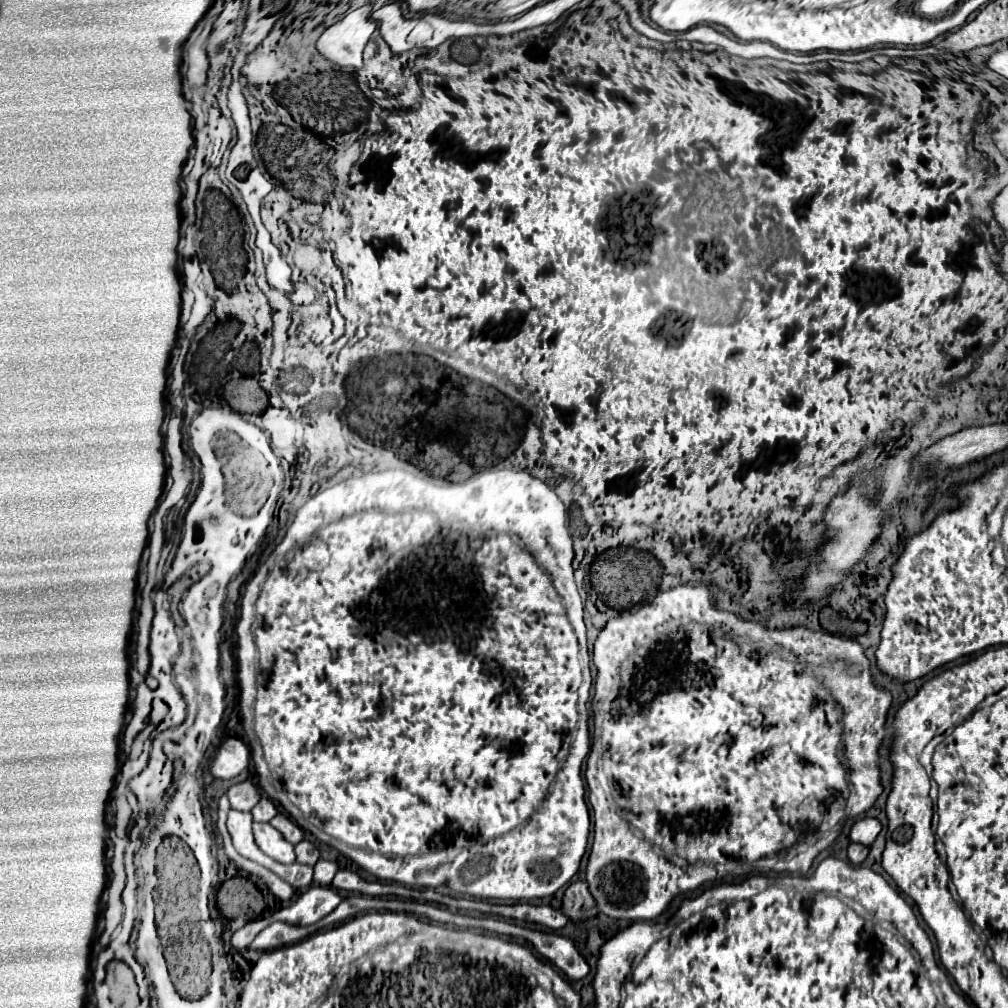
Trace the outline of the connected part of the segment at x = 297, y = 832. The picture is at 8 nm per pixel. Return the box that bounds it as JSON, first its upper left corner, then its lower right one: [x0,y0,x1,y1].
[270,815,304,845]

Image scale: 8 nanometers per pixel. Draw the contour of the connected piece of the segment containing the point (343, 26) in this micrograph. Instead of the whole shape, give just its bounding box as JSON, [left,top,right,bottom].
[318,5,374,71]

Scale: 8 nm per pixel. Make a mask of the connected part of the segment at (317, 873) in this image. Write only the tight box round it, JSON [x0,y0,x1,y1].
[314,861,338,887]

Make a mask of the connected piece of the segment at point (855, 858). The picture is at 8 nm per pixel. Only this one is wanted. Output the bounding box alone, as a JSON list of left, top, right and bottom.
[848,843,868,865]

